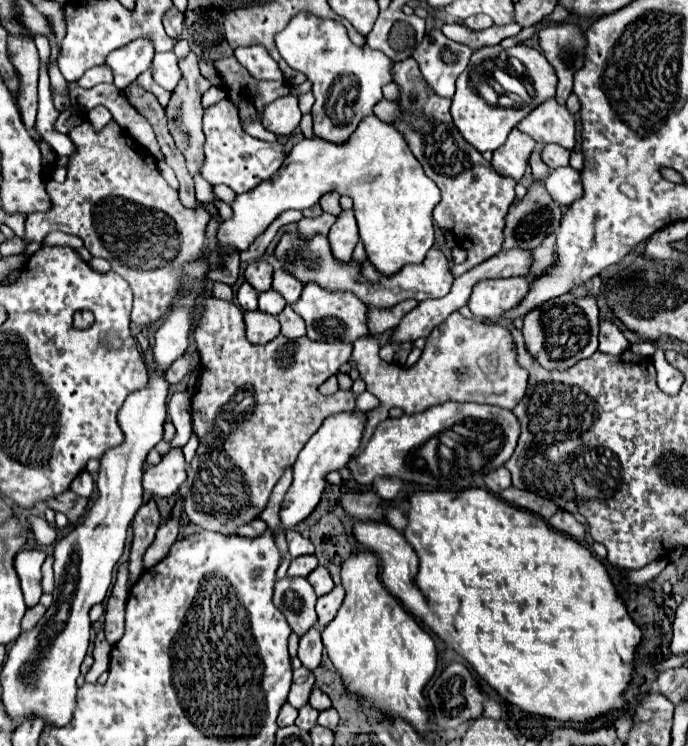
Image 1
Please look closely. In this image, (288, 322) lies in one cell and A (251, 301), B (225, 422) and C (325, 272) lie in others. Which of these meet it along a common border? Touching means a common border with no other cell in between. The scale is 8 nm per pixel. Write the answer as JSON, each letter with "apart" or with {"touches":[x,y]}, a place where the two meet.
{"A":"apart","B":{"touches":[292,339]},"C":"apart"}

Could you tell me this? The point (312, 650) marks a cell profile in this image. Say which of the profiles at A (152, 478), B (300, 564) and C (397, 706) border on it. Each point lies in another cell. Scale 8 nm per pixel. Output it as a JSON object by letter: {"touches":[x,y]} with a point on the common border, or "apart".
{"A":"apart","B":"apart","C":{"touches":[321,638]}}

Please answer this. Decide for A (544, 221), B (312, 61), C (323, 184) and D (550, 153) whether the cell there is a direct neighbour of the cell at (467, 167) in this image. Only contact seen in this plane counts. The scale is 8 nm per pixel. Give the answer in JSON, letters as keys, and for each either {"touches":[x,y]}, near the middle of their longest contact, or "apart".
{"A":{"touches":[504,224]},"B":{"touches":[391,72]},"C":{"touches":[421,167]},"D":"apart"}

